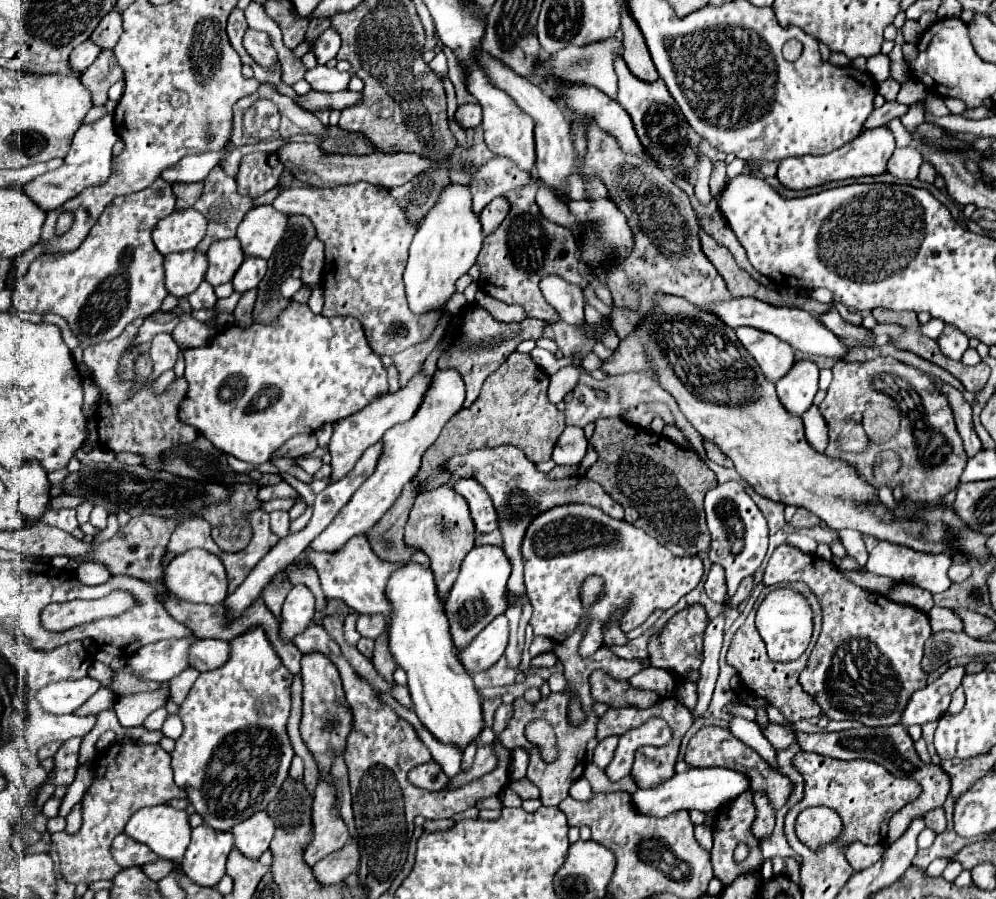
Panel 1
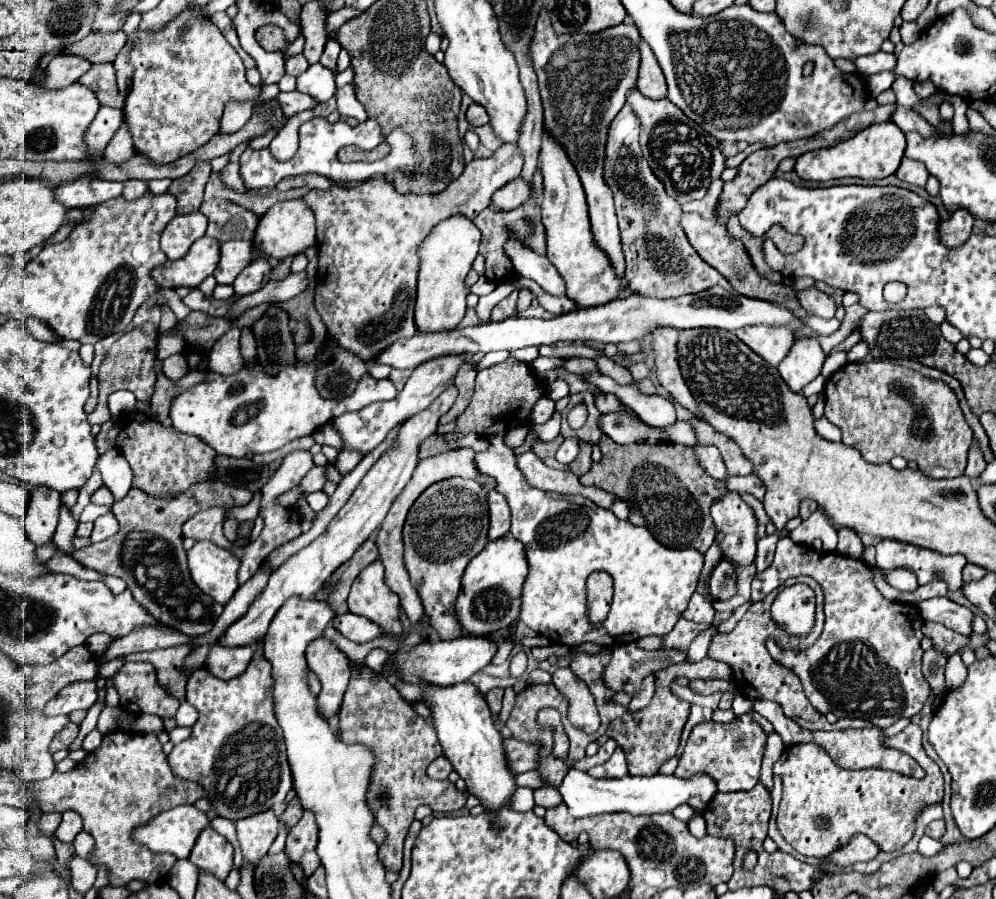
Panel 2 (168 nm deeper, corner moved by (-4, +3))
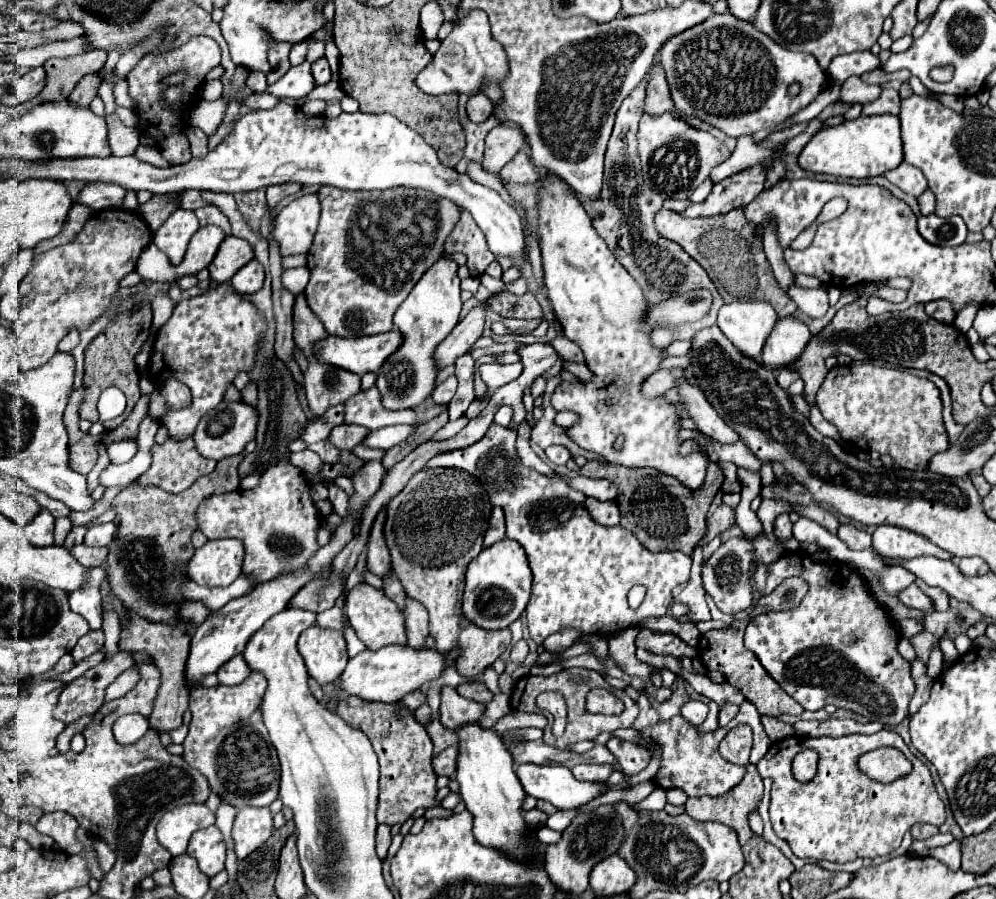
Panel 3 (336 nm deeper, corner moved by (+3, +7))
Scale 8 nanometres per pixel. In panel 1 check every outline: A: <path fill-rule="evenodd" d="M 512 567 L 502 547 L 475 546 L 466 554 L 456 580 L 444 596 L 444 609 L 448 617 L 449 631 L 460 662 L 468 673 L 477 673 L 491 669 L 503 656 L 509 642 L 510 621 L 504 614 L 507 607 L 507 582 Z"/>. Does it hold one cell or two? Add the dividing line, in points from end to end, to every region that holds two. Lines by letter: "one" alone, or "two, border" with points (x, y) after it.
A: two, border (503, 613), (496, 615), (466, 647), (458, 652)

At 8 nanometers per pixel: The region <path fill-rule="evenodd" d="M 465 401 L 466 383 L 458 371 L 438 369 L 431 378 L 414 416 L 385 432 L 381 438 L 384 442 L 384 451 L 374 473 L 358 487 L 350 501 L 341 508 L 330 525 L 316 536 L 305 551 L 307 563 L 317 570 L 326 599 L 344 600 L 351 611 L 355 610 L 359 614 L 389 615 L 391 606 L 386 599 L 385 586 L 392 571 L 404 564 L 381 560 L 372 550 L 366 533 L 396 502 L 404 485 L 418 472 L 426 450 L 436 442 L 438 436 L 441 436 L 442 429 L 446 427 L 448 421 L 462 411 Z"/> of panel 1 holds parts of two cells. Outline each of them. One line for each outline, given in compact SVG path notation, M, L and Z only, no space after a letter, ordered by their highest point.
M436 370L414 416L406 422L396 424L381 438L384 442L384 451L374 473L371 473L371 476L368 476L368 479L358 487L350 501L341 508L340 513L336 514L330 525L316 536L308 549L337 552L353 536L370 531L396 502L404 485L418 472L422 456L436 442L438 436L441 436L442 429L446 427L448 421L462 411L465 401L466 383L458 371Z
M366 533L353 536L337 552L308 549L305 553L307 563L317 570L319 583L326 599L344 600L351 611L355 610L359 614L389 615L391 606L386 599L385 586L392 571L404 564L381 560L372 550Z

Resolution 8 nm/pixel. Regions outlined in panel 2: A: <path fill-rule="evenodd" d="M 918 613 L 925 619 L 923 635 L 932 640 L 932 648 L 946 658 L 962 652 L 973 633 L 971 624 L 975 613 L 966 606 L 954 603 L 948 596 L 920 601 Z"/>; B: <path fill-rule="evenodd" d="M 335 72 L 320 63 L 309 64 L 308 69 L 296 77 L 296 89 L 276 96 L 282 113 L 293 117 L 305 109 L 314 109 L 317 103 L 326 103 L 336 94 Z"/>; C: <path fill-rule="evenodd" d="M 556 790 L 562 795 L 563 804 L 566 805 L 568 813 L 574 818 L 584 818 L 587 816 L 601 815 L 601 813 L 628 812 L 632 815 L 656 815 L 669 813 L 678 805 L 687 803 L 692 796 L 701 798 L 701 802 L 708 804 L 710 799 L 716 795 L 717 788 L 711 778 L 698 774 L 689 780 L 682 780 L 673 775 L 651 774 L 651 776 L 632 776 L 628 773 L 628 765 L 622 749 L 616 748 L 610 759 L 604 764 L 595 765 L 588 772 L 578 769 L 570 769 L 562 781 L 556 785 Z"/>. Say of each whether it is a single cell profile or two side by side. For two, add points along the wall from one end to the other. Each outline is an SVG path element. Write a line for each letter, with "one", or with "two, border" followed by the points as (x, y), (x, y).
A: two, border (925, 621), (939, 622), (956, 632), (968, 636)
B: two, border (295, 90), (311, 96), (317, 102)
C: two, border (586, 772), (594, 777), (621, 777), (625, 774), (628, 775)

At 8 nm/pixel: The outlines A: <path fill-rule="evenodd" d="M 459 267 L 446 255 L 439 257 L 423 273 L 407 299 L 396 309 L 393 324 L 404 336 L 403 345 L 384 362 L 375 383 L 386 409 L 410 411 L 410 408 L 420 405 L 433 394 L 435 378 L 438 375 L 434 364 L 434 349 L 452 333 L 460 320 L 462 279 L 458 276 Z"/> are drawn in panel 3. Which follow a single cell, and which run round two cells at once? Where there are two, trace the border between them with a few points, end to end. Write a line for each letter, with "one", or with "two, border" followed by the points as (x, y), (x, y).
A: one

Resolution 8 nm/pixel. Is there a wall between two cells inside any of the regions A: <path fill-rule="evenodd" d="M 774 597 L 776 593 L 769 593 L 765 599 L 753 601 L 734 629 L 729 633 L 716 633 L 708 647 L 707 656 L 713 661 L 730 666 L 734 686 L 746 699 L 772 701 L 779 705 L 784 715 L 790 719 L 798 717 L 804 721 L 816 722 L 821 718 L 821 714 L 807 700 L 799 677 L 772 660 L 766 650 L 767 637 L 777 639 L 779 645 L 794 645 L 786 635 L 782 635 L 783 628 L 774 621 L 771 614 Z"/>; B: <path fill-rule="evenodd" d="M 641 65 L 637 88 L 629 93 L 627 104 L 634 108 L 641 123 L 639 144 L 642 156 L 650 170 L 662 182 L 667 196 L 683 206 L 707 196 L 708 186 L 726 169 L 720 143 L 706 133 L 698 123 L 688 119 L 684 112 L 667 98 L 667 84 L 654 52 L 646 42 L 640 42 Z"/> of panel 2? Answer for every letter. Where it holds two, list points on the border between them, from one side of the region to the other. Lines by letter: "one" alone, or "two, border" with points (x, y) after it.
A: one
B: two, border (637, 88), (639, 92), (650, 99), (666, 98)

